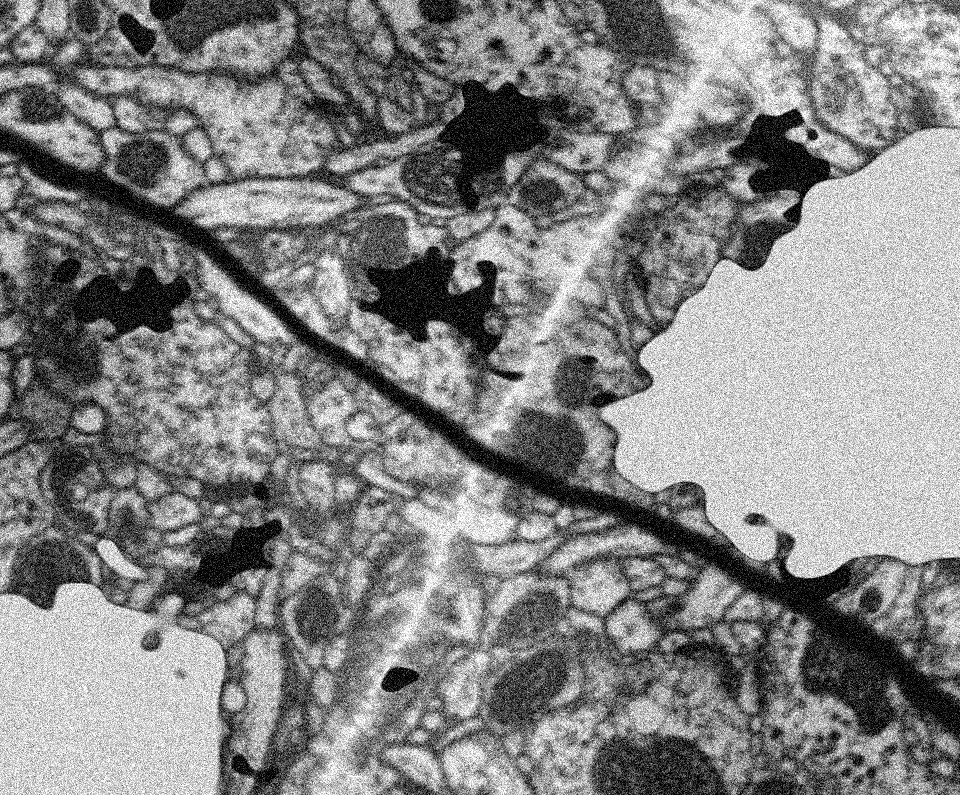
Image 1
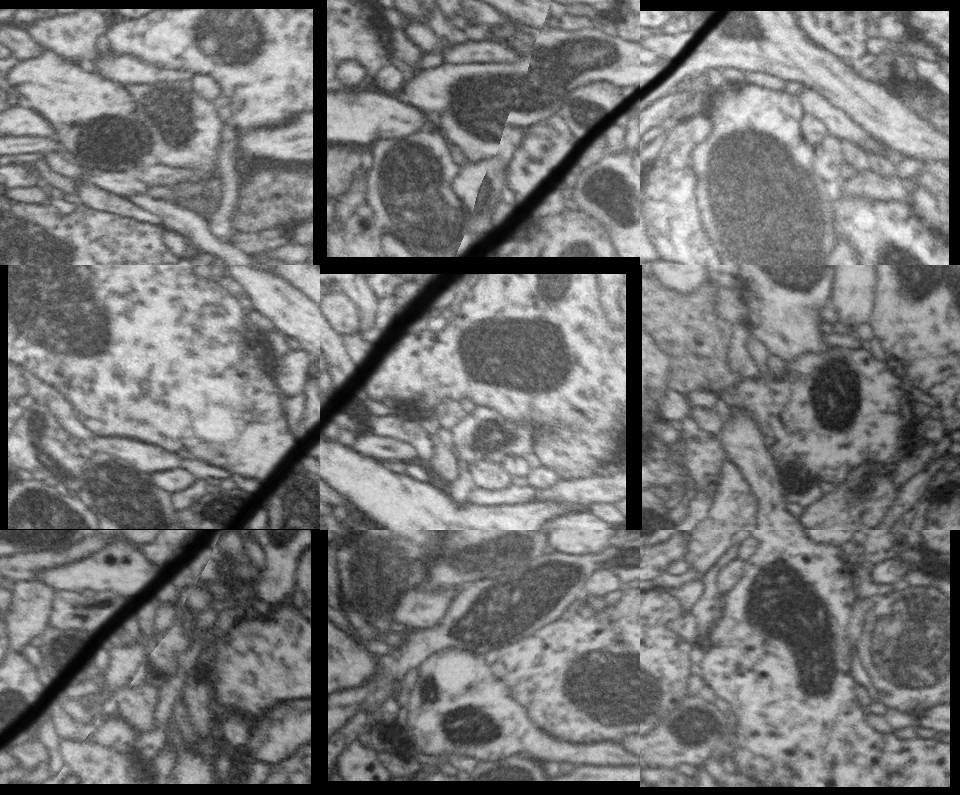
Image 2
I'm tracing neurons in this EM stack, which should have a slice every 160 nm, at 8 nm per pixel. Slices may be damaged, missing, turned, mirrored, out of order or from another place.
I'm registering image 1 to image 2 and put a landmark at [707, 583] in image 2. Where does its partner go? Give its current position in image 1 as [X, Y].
[753, 639]

